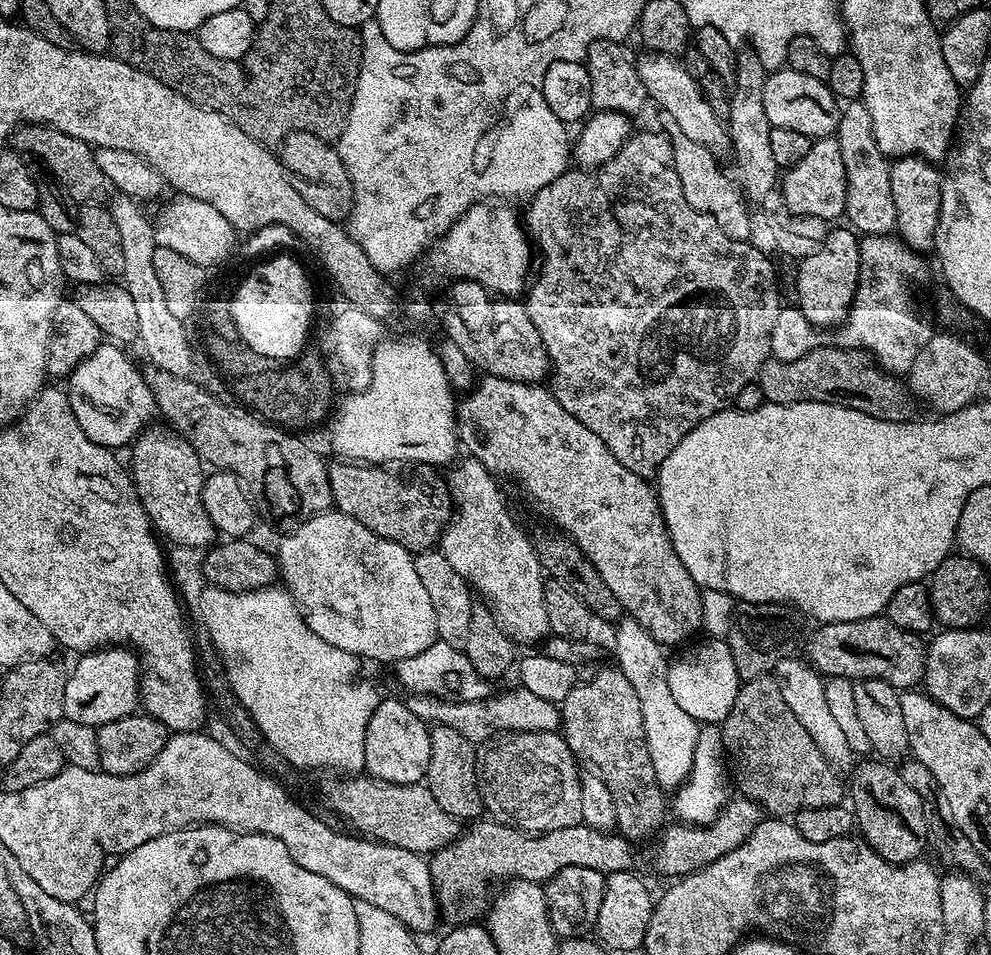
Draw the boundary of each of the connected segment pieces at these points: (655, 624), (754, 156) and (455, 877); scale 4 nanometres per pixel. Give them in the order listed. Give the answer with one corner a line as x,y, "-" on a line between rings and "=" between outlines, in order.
481,375
477,379
475,388
467,393
459,401
456,409
456,426
458,429
458,440
471,459
482,462
482,466
486,466
486,470
492,476
504,480
516,480
516,484
532,499
532,504
545,516
548,520
553,520
557,524
555,527
561,533
567,534
574,543
586,554
586,558
590,558
590,562
594,562
594,570
598,570
598,574
602,574
606,586
610,586
610,590
614,593
614,598
618,598
618,602
624,607
625,613
631,619
637,620
651,636
656,639
659,644
671,646
671,644
683,645
685,642
691,641
697,631
702,628
702,589
694,582
694,578
690,578
690,570
686,570
686,566
682,566
682,558
678,558
678,554
672,545
672,539
668,533
668,527
664,521
664,515
660,509
660,497
657,489
652,488
645,477
634,474
630,470
626,470
626,466
622,466
622,462
618,462
618,458
614,458
614,454
610,454
610,450
606,446
606,442
602,442
602,438
598,438
598,434
594,434
594,430
590,430
586,426
582,426
582,422
578,422
578,418
574,418
574,414
566,414
566,410
562,410
562,406
552,397
551,391
547,387
540,384
522,384
520,382
510,382
506,378
498,378
497,376
=
755,58
744,59
737,65
736,81
729,97
726,127
731,134
732,156
736,158
743,176
740,182
745,195
751,200
762,202
766,194
775,191
780,182
780,169
770,147
770,130
773,128
766,117
763,95
766,69
=
476,822
469,830
461,831
455,840
451,840
444,848
431,853
428,860
428,869
434,882
436,891
436,905
440,907
440,915
449,925
470,924
479,921
487,913
490,907
490,892
488,887
495,880
507,882
509,880
534,880
547,882
558,874
558,870
566,870
566,866
586,866
590,870
598,870
605,874
610,872
622,872
629,867
632,860
633,845
625,837
610,832
594,830
583,822
574,826
566,826
562,830
550,830
539,834
529,834
512,828
509,824
497,824

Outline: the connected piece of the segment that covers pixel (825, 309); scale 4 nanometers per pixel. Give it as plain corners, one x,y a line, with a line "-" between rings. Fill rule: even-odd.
833,227
828,233
826,242
814,250
814,254
803,257
799,261
800,269
796,272
796,304
802,314
816,327
834,328
843,323
852,306
854,294
857,292
858,274
860,273
860,240
851,227

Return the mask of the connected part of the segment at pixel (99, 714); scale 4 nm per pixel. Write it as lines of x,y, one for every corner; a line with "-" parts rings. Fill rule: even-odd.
124,646
97,648
83,653
68,672
64,719
82,722
98,729
106,722
126,718
140,704
140,661
135,652

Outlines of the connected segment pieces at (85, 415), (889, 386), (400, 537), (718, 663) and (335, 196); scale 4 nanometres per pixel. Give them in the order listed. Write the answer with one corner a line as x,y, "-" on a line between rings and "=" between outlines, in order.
101,342
98,350
83,360
66,378
70,410
74,410
78,426
82,426
82,431
86,433
86,438
90,438
90,442
113,450
127,449
132,441
153,423
152,415
155,417
158,412
156,398
150,386
146,386
141,365
136,365
124,352
127,351
115,342
=
816,348
798,362
782,362
770,358
760,367
758,383
765,401
770,404
830,402
862,410
879,420
906,420
913,415
913,399
905,385
892,373
885,372
867,352
858,348
=
343,458
334,460
328,466
328,481
331,484
332,502
339,511
353,516
366,530
398,542
413,554
435,549
440,535
448,527
454,515
452,497
447,487
430,488
426,484
404,481
402,477
388,472
387,467
374,464
349,462
=
704,638
701,644
695,644
688,646
693,648
685,647
685,652
668,665
670,695
678,701
678,706
682,706
682,710
686,710
686,714
690,714
690,718
701,725
719,725
726,714
730,714
730,706
734,706
734,698
738,698
742,681
734,666
734,654
730,654
727,639
=
292,132
280,141
278,155
284,171
292,177
294,190
298,190
298,194
318,210
318,214
337,222
347,221
353,206
350,174
329,141
309,132

